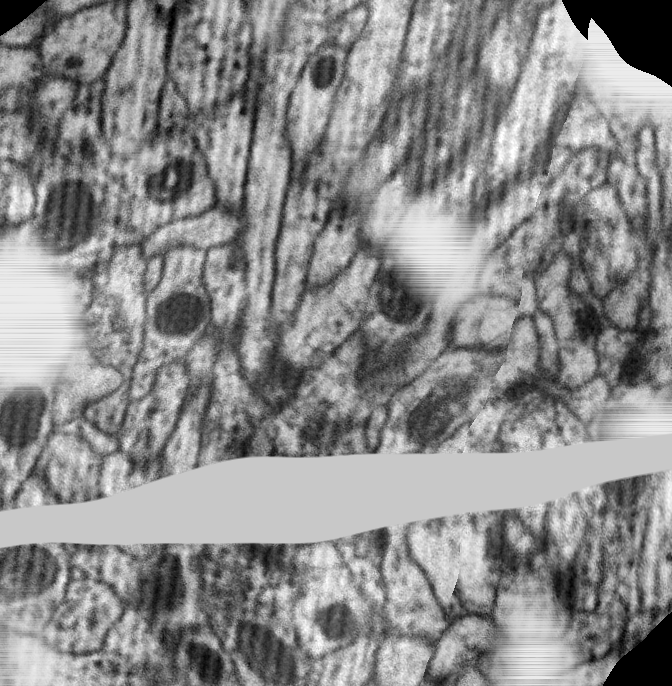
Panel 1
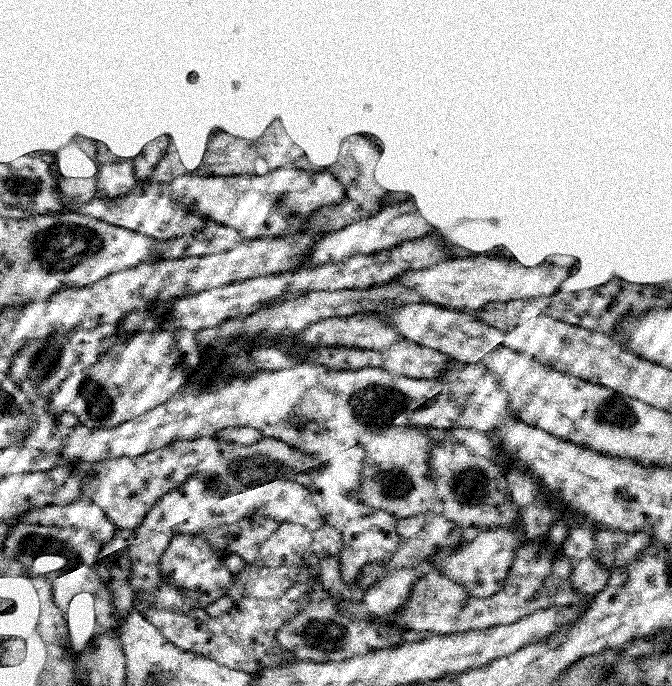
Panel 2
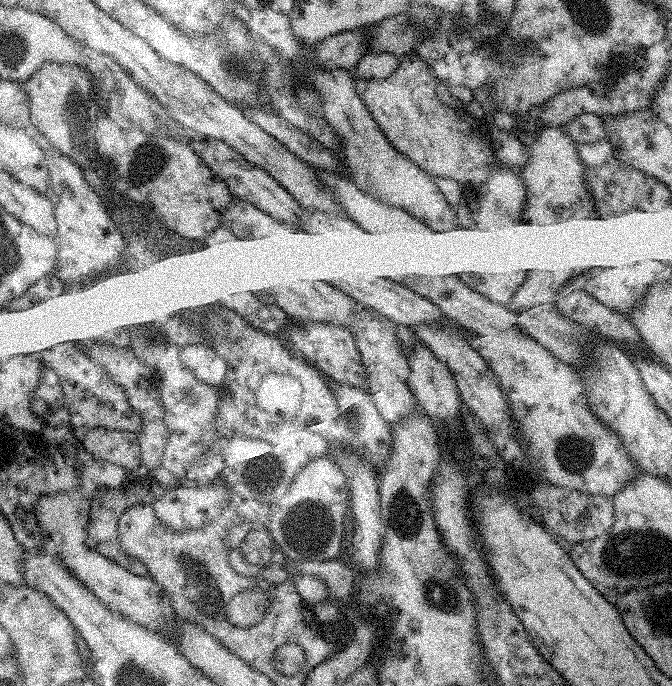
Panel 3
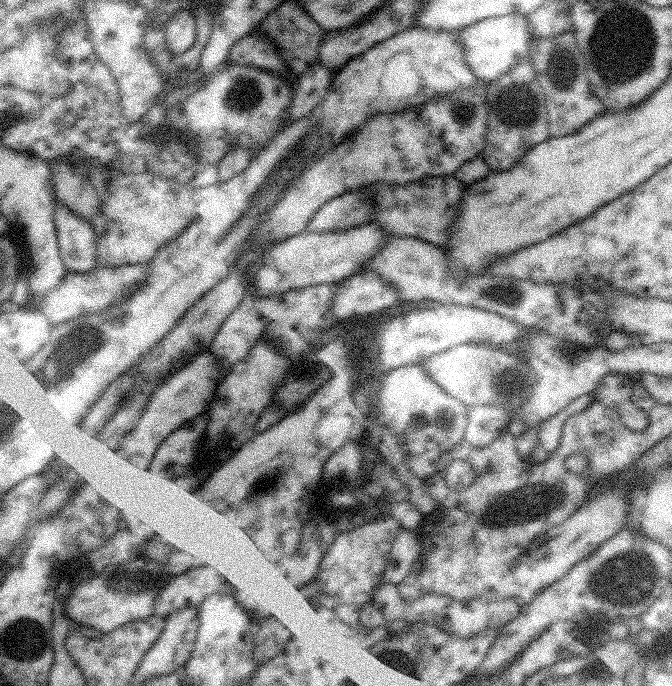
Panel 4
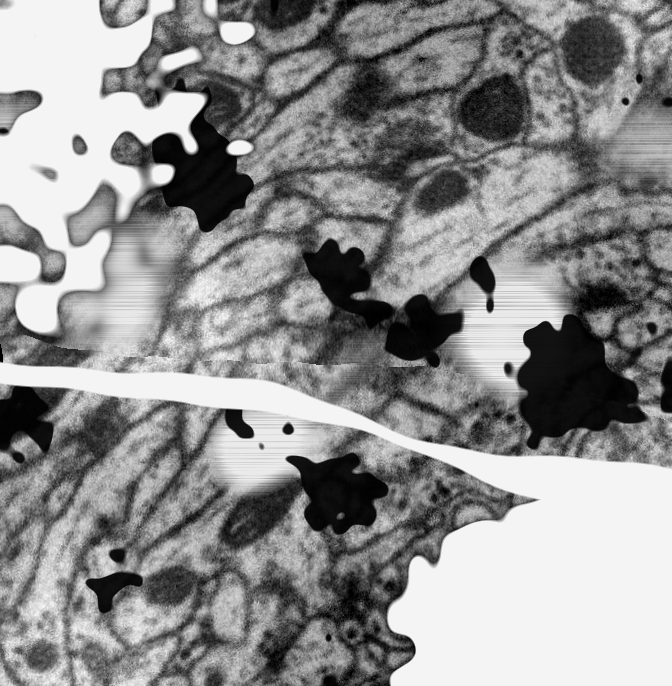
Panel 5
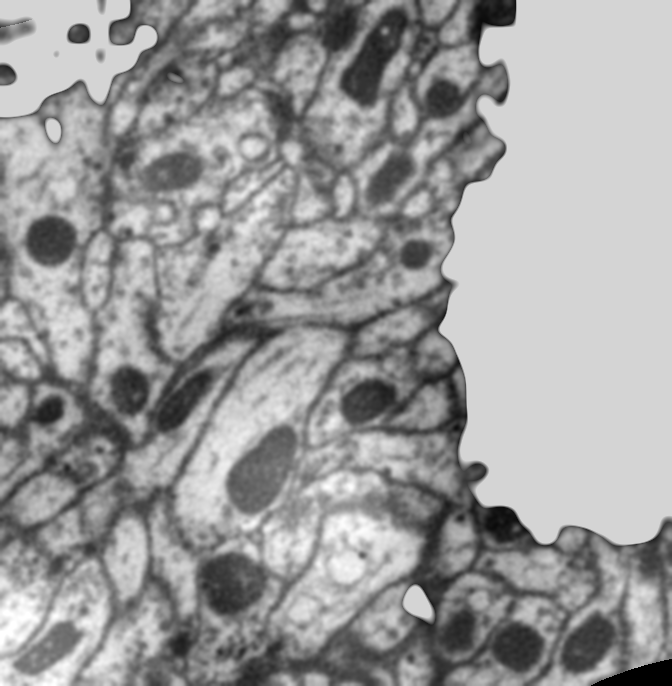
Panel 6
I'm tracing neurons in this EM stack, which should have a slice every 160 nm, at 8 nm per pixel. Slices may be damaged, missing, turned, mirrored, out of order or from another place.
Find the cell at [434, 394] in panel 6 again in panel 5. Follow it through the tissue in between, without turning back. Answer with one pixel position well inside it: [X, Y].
[288, 214]

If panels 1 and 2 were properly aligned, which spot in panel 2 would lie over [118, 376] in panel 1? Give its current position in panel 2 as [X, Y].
[215, 165]

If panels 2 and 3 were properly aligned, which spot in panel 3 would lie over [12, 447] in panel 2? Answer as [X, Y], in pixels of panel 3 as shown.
[46, 132]

